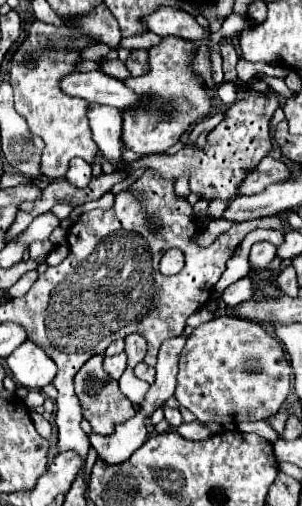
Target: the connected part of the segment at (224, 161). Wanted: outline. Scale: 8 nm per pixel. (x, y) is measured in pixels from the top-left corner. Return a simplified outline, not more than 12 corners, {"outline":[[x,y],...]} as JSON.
{"outline":[[250,94],[226,112],[204,150],[150,154],[132,170],[190,170],[190,190],[234,198],[270,154],[278,96]]}

